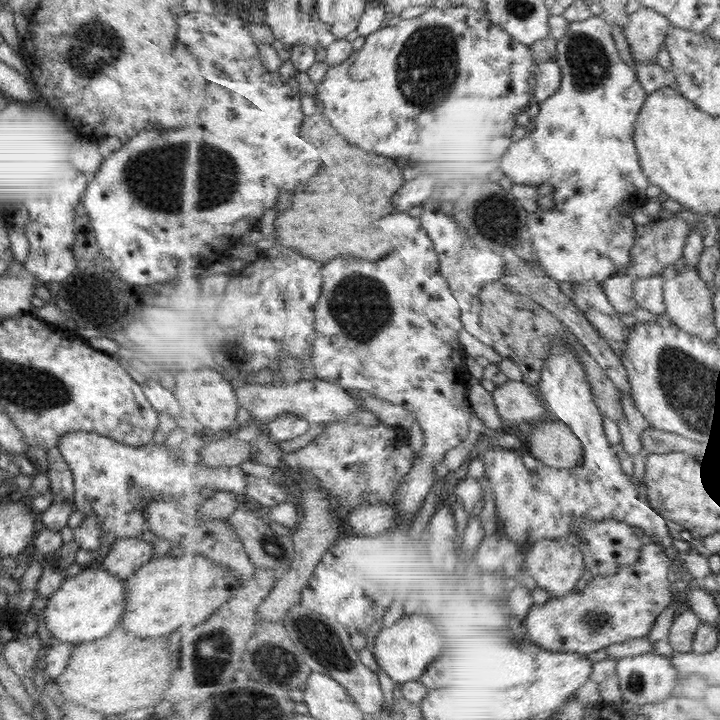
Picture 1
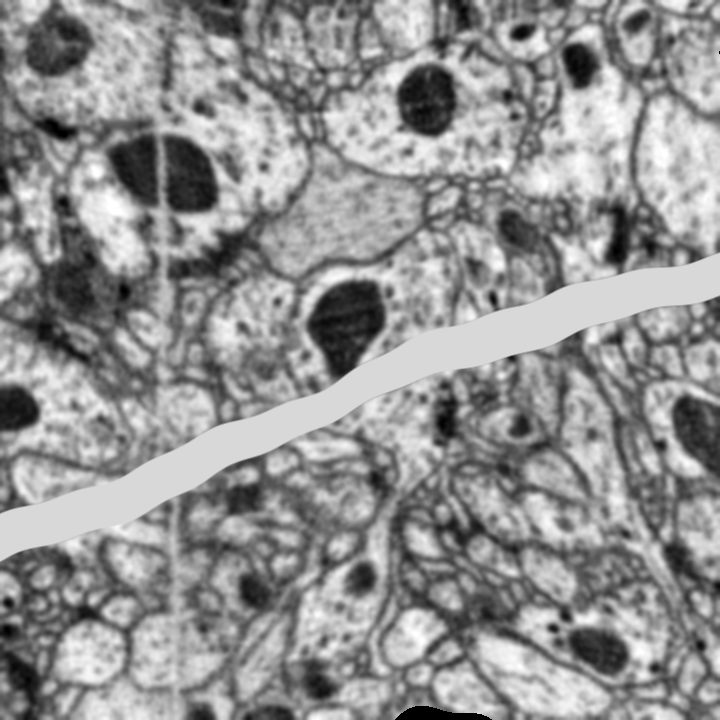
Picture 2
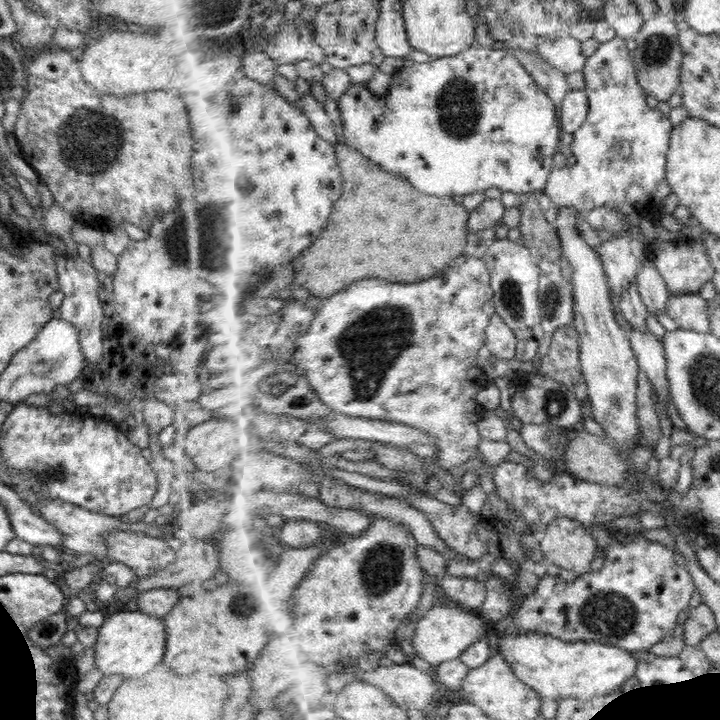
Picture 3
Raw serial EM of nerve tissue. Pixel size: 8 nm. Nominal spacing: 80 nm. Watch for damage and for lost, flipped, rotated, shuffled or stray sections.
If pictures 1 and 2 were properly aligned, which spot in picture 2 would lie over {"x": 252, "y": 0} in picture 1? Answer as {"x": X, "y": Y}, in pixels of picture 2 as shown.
{"x": 244, "y": 19}

